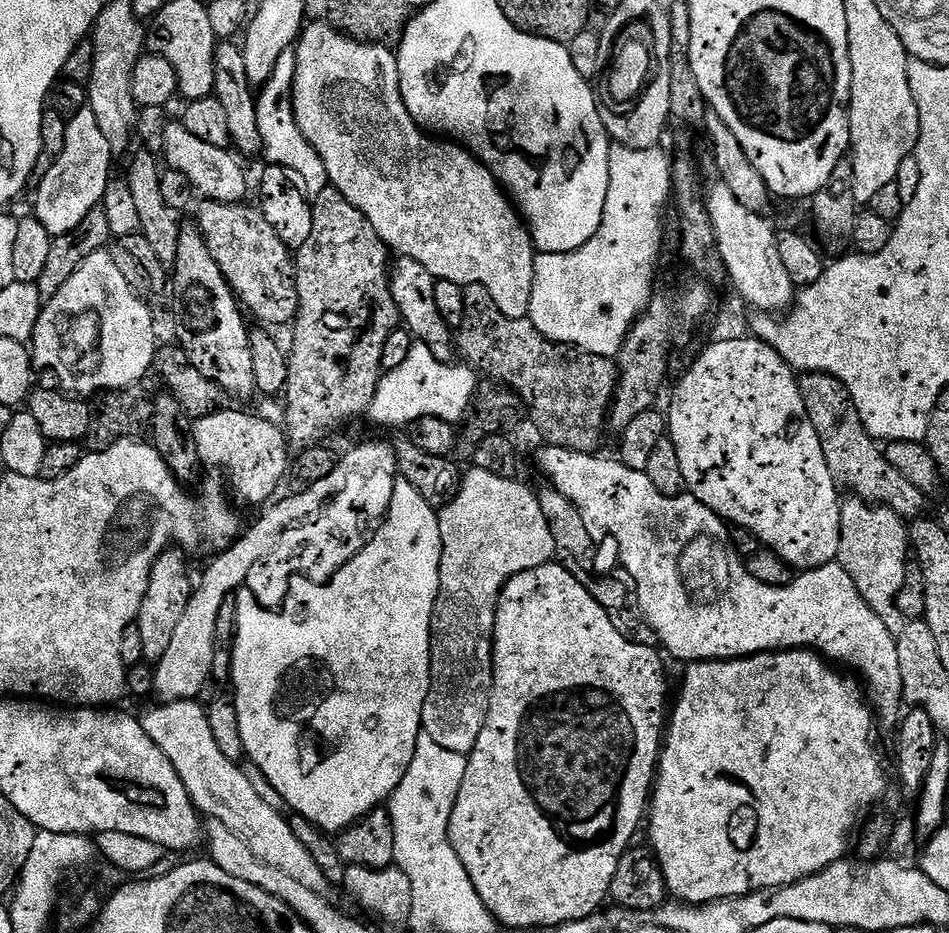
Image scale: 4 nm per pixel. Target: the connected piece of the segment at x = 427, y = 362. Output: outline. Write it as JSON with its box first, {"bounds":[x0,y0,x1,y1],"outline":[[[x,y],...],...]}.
{"bounds":[366,342,478,430],"outline":[[[416,342],[413,343],[412,349],[410,350],[410,354],[406,357],[406,362],[402,363],[402,366],[398,366],[397,369],[392,369],[389,372],[384,372],[380,378],[380,385],[376,388],[376,393],[374,394],[374,402],[368,407],[366,416],[367,419],[372,419],[374,423],[377,424],[380,428],[400,428],[396,430],[404,430],[407,429],[408,426],[415,422],[416,419],[426,418],[427,416],[433,416],[434,418],[444,419],[446,422],[459,425],[461,421],[464,419],[464,415],[466,414],[466,406],[470,406],[470,398],[474,394],[474,390],[476,389],[476,385],[478,383],[478,376],[475,371],[467,363],[459,362],[460,364],[456,364],[457,362],[445,362],[443,360],[439,360],[434,356],[433,351],[430,350],[430,346],[426,346],[425,344]]]}

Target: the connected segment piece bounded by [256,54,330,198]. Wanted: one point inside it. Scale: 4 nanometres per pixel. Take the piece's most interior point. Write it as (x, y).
(284, 144)

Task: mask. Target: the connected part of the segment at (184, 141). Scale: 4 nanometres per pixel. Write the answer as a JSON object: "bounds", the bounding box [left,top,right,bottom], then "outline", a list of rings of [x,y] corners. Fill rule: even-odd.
{"bounds":[163,123,248,204],"outline":[[[169,123],[164,138],[163,159],[166,158],[167,167],[174,170],[182,170],[186,178],[196,187],[201,197],[217,200],[223,204],[239,204],[245,199],[248,192],[248,180],[244,177],[244,168],[239,164],[235,151],[228,148],[210,146],[210,142],[202,142],[190,134],[190,130],[184,128],[183,123]]]}

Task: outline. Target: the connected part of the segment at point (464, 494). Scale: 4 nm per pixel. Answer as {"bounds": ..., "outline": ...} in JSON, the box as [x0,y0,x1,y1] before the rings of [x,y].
{"bounds":[422,467,556,756],"outline":[[[469,467],[469,472],[463,473],[460,481],[460,489],[454,499],[446,507],[439,509],[440,533],[442,534],[442,558],[440,559],[440,585],[438,586],[438,598],[434,602],[432,611],[432,625],[430,626],[430,694],[424,703],[422,710],[422,731],[430,734],[438,746],[445,750],[454,750],[458,754],[467,756],[474,750],[474,742],[478,742],[478,734],[482,734],[482,726],[486,722],[486,714],[490,710],[490,698],[492,697],[492,639],[494,638],[494,626],[496,625],[496,611],[500,601],[500,592],[505,582],[511,576],[522,574],[526,570],[534,570],[543,564],[553,563],[556,551],[554,550],[554,536],[550,534],[550,526],[546,526],[545,515],[542,514],[540,499],[535,491],[531,492],[524,484],[519,484],[516,478],[498,478],[498,474],[490,474],[490,470]]]}

